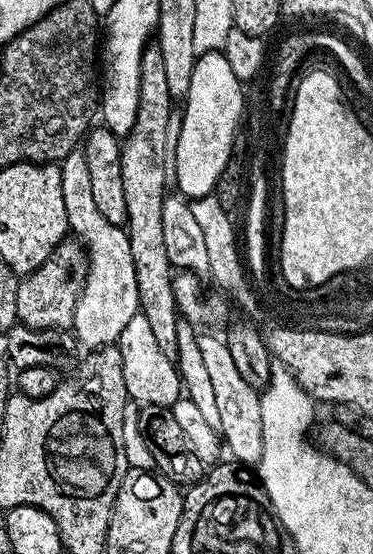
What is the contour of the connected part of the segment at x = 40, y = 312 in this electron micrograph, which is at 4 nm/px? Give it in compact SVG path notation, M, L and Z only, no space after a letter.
M65 240L32 274L21 277L18 288L18 319L31 330L67 331L72 326L80 293L88 278L88 251L76 240Z

